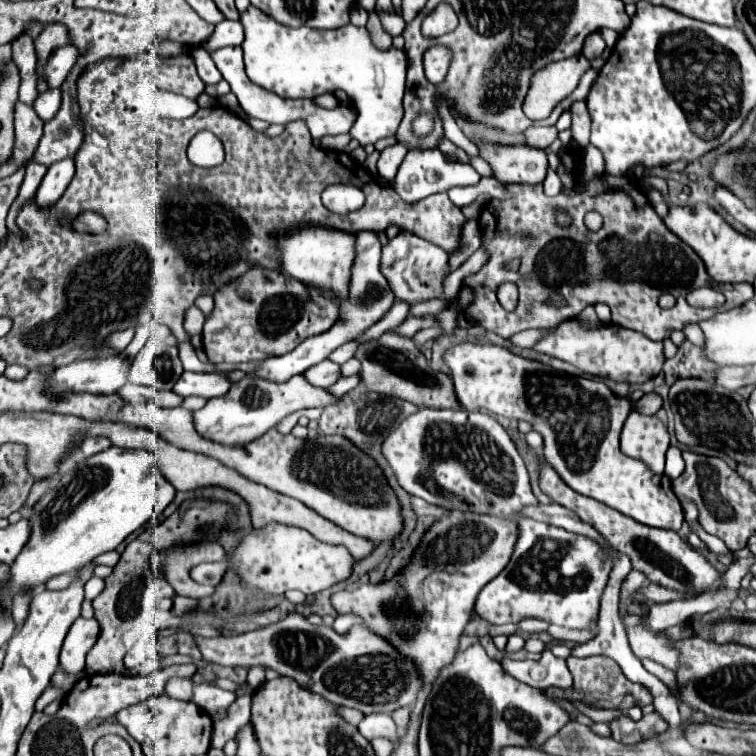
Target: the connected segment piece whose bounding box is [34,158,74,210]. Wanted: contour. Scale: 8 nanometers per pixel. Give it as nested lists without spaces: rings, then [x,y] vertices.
[[[66,158],[64,162],[56,162],[52,168],[48,168],[34,196],[34,204],[44,210],[54,206],[62,198],[66,186],[70,184],[72,174],[74,174],[74,158]]]

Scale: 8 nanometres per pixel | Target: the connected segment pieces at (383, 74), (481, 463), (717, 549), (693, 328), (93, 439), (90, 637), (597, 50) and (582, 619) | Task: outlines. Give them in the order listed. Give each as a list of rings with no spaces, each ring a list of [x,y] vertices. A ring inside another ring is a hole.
[[[248,6],[248,10],[240,16],[240,22],[246,32],[246,38],[242,42],[244,66],[246,66],[248,78],[254,84],[258,84],[282,98],[314,98],[324,92],[344,90],[348,94],[348,98],[352,100],[356,114],[358,114],[350,136],[356,138],[360,142],[360,146],[376,144],[380,138],[396,134],[396,126],[400,124],[400,120],[404,116],[404,110],[402,110],[402,96],[406,90],[404,50],[398,50],[394,46],[390,46],[386,50],[378,48],[370,40],[368,30],[358,28],[354,24],[342,26],[340,30],[314,30],[308,26],[290,28],[290,26],[284,26],[284,24],[272,20],[268,14],[264,14],[262,10],[258,10],[254,6]]]
[[[422,408],[412,418],[406,418],[398,428],[394,428],[384,444],[382,456],[390,464],[398,484],[412,496],[418,496],[430,504],[436,504],[446,510],[460,510],[460,512],[474,512],[474,514],[490,514],[498,518],[508,518],[520,512],[526,506],[536,506],[538,500],[532,494],[528,470],[518,454],[512,438],[508,432],[488,414],[482,412],[466,412],[466,410],[430,410]],[[492,478],[504,480],[504,486],[488,484],[486,480]]]
[[[698,524],[694,526],[694,532],[700,536],[700,540],[702,540],[714,554],[720,554],[720,556],[730,554],[730,556],[732,556],[732,552],[726,548],[726,544],[724,544],[720,538],[716,538],[716,536],[712,536],[712,534],[708,534],[708,532],[704,532]]]
[[[690,324],[684,327],[683,330],[686,338],[692,342],[698,348],[703,348],[704,346],[704,334],[700,327],[696,324]]]
[[[90,436],[90,438],[86,438],[86,440],[82,442],[80,452],[82,452],[82,456],[88,458],[88,456],[100,452],[100,450],[106,450],[108,446],[112,446],[112,442],[108,442],[106,436]]]
[[[82,616],[76,618],[76,622],[70,626],[66,640],[62,644],[60,668],[82,678],[86,654],[94,646],[98,632],[100,632],[100,628],[98,628],[98,622],[94,618],[82,618]]]
[[[598,31],[590,34],[584,42],[584,48],[582,48],[582,54],[588,58],[588,60],[594,60],[594,58],[600,58],[602,52],[604,52],[604,40],[600,38]]]
[[[518,518],[518,540],[508,566],[490,580],[476,600],[476,614],[490,624],[520,622],[524,618],[544,620],[564,628],[588,630],[598,622],[600,600],[612,568],[610,556],[596,542],[562,528]]]

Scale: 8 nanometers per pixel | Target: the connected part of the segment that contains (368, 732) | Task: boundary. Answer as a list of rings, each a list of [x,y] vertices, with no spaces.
[[[376,712],[376,714],[364,716],[364,720],[358,724],[358,730],[368,740],[378,738],[378,736],[386,736],[388,740],[396,742],[396,734],[398,734],[396,724],[392,722],[390,714],[386,714],[386,712]]]

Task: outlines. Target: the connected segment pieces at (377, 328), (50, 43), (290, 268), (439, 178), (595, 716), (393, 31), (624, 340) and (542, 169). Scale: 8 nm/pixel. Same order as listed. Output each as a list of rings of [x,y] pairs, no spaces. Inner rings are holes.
[[[396,302],[382,320],[378,320],[374,326],[370,326],[366,330],[366,340],[376,338],[376,336],[380,336],[380,334],[384,334],[384,332],[388,332],[392,328],[398,328],[404,322],[408,310],[410,310],[410,306],[406,302]]]
[[[52,22],[52,24],[44,26],[40,36],[34,40],[34,48],[36,48],[36,56],[38,56],[38,64],[36,64],[38,94],[48,90],[48,82],[44,78],[44,66],[48,62],[48,56],[54,50],[58,50],[60,46],[68,46],[68,44],[70,44],[70,30],[64,24],[58,24],[58,22]]]
[[[308,226],[286,234],[280,240],[280,248],[282,248],[282,270],[288,272],[292,278],[300,280],[304,286],[334,292],[334,296],[340,302],[348,298],[352,264],[356,260],[356,238],[352,234]]]
[[[412,150],[406,154],[396,178],[392,180],[392,188],[406,204],[414,204],[426,196],[448,192],[454,186],[474,186],[478,182],[480,182],[480,174],[472,166],[448,162],[440,150]]]
[[[572,702],[572,704],[574,704],[574,708],[580,710],[582,714],[588,716],[594,722],[604,722],[609,724],[614,718],[622,715],[621,710],[588,708],[588,706],[582,704],[582,702]]]
[[[382,10],[377,11],[377,14],[382,20],[382,25],[386,32],[388,32],[393,38],[402,34],[405,28],[405,22],[403,18],[396,13],[385,12]]]
[[[566,320],[560,326],[556,326],[556,332],[540,340],[534,346],[534,350],[572,362],[576,368],[580,368],[586,374],[632,384],[632,382],[646,382],[660,374],[662,346],[664,346],[662,342],[652,342],[648,336],[634,330],[624,330],[622,326],[612,324],[600,330],[582,330],[576,324],[576,320]]]
[[[480,146],[480,156],[492,166],[494,178],[506,184],[532,184],[544,182],[548,172],[548,158],[544,150],[532,150],[530,146]]]

